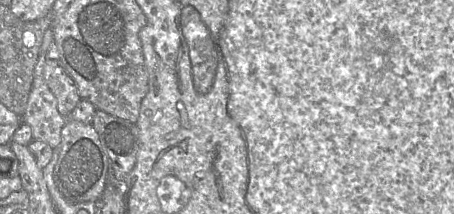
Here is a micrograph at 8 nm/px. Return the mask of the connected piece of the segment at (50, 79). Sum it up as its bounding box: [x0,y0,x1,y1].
[43,60,82,117]

